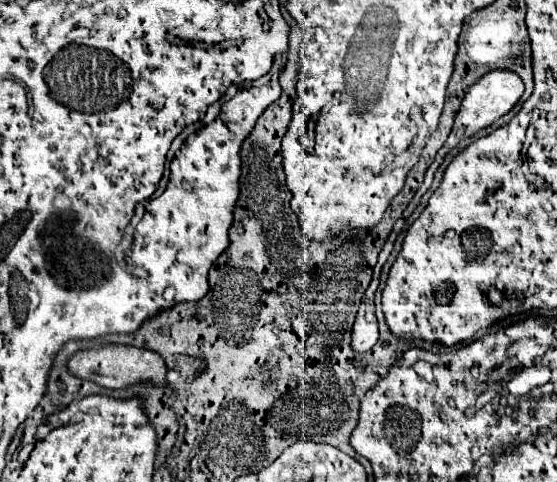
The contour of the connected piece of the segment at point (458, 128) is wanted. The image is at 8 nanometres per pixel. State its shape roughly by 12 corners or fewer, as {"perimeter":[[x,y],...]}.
{"perimeter":[[488,72],[468,90],[432,172],[452,148],[516,106],[524,82]]}

